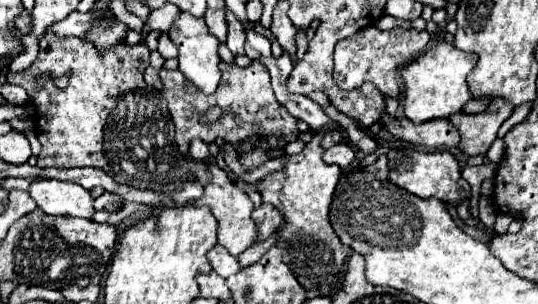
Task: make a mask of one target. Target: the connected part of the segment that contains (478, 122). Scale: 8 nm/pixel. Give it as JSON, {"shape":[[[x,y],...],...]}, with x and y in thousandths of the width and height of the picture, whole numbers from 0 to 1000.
{"shape":[[[916,329],[916,342],[909,342],[909,355],[894,375],[842,375],[835,382],[835,401],[849,421],[857,467],[853,467],[853,493],[868,513],[887,513],[887,507],[905,507],[905,493],[913,487],[913,474],[924,454],[924,428],[928,414],[954,375],[954,355],[946,355],[946,342],[939,342],[939,329]]]}

